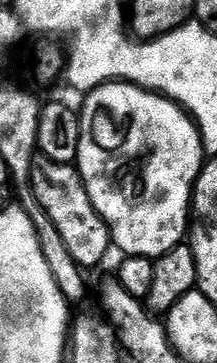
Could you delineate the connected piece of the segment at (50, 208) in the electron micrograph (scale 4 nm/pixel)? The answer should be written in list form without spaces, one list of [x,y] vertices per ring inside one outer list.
[[[38,155],[34,159],[29,179],[33,197],[39,202],[47,218],[55,222],[55,230],[63,234],[63,243],[67,245],[67,250],[71,250],[71,258],[75,258],[75,262],[85,270],[103,263],[109,248],[111,252],[109,227],[105,225],[105,219],[95,210],[85,189],[85,183],[81,181],[81,173],[76,167],[73,164],[56,164],[54,160]]]

